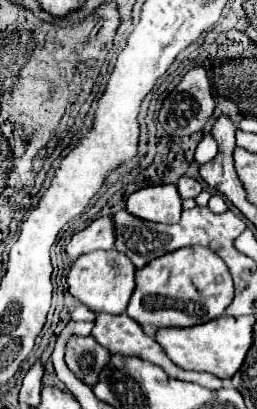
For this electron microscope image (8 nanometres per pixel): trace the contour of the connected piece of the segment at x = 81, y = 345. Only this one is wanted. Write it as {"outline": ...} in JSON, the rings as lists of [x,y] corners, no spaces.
{"outline":[[[72,335],[66,343],[64,361],[68,369],[72,369],[90,387],[96,383],[96,377],[100,369],[108,363],[108,357],[108,349],[102,347],[92,335]]]}

